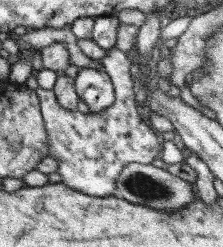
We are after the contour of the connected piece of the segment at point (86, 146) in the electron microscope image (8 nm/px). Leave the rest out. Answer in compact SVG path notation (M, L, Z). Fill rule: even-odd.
M113 47L97 62L102 64L103 72L110 78L114 90L113 104L102 112L84 114L77 109L65 110L56 102L52 90L38 87L35 93L46 130L47 152L58 164L56 173L61 175L61 183L94 197L117 196L115 179L121 169L129 163L149 164L160 148L152 127L145 125L137 114L137 106L133 100L133 82L129 77L129 67L132 65L127 54Z

